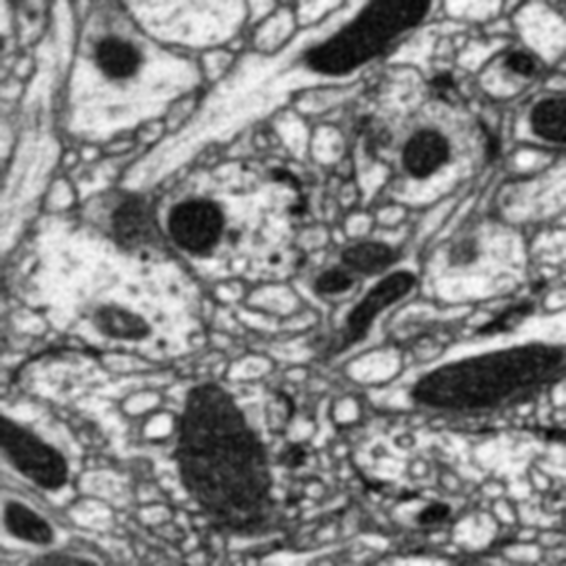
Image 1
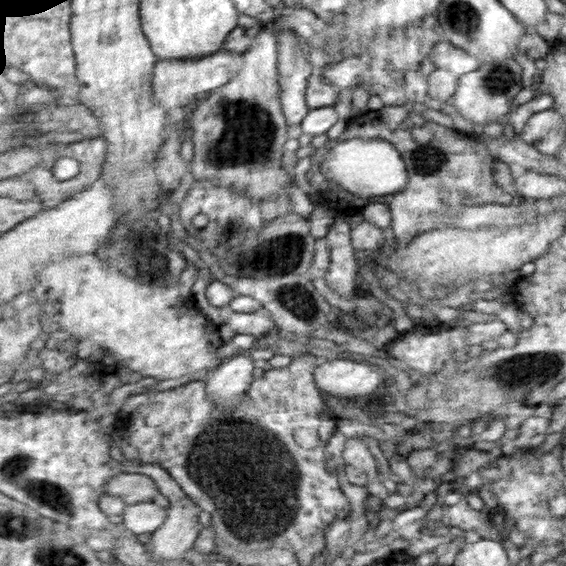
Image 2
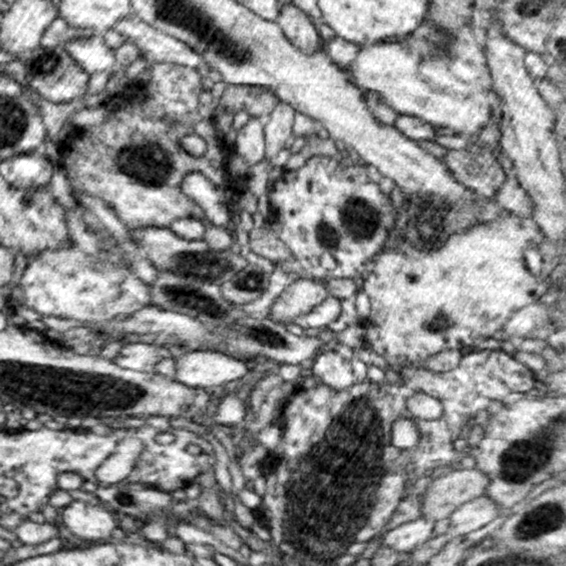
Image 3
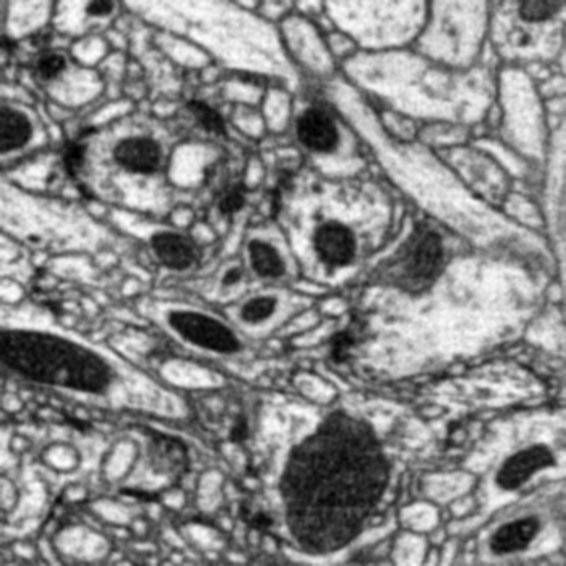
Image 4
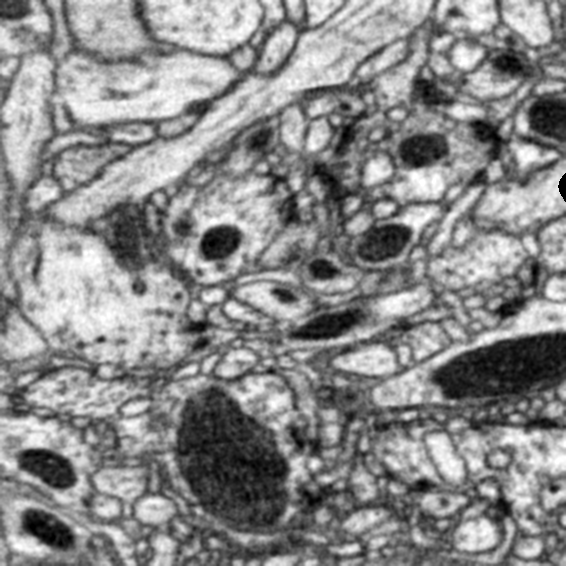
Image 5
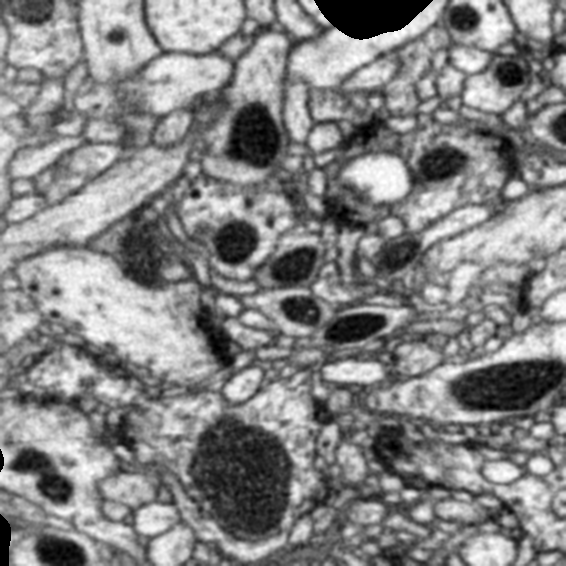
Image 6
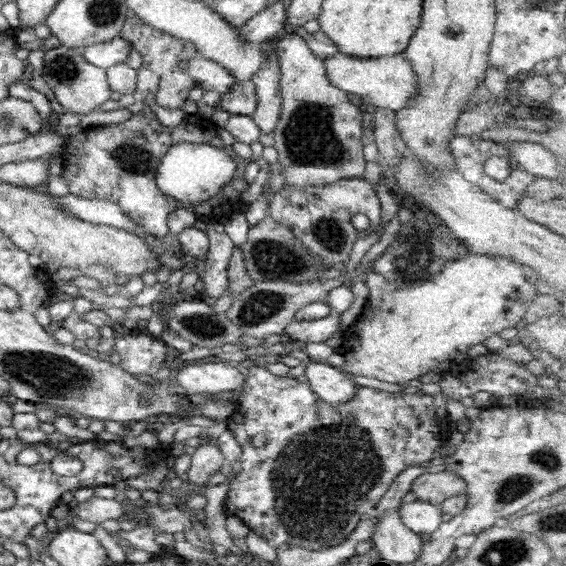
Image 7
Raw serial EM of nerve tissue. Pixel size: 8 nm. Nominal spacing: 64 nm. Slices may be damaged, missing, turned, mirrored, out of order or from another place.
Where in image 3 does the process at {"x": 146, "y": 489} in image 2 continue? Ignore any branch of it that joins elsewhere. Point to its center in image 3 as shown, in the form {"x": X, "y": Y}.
{"x": 443, "y": 495}

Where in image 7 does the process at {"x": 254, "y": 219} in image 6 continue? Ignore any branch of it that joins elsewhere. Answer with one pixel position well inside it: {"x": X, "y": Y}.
{"x": 319, "y": 217}

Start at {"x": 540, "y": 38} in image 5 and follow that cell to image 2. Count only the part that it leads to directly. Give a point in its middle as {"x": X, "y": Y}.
{"x": 523, "y": 1}

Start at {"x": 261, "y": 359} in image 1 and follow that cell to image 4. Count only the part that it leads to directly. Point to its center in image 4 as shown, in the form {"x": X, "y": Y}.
{"x": 314, "y": 390}

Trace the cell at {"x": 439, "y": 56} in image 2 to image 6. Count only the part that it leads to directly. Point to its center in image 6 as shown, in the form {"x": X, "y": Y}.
{"x": 473, "y": 61}

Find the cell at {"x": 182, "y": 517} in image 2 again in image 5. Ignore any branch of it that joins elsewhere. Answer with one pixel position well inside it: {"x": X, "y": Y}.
{"x": 165, "y": 546}

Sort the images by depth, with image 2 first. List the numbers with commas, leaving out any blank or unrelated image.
2, 7, 6, 4, 5, 3, 1

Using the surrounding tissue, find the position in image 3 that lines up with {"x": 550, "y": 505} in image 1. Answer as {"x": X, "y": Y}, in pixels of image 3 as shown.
{"x": 10, "y": 489}

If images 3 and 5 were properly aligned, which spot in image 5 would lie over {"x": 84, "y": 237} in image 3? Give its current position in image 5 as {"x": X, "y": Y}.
{"x": 469, "y": 213}

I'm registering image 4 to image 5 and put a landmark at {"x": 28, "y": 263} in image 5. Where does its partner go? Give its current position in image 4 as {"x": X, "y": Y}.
{"x": 537, "y": 271}

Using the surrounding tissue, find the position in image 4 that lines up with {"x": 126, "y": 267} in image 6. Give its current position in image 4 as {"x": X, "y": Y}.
{"x": 435, "y": 276}

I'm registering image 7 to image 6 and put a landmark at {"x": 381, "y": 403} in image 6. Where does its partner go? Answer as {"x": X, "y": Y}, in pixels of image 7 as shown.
{"x": 175, "y": 408}

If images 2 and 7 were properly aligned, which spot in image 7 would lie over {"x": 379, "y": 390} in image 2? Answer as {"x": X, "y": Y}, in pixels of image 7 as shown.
{"x": 181, "y": 391}

